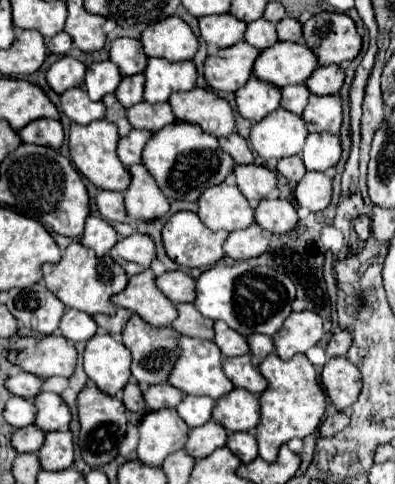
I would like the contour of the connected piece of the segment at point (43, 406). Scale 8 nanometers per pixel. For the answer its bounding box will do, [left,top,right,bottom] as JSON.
[34,392,72,432]

